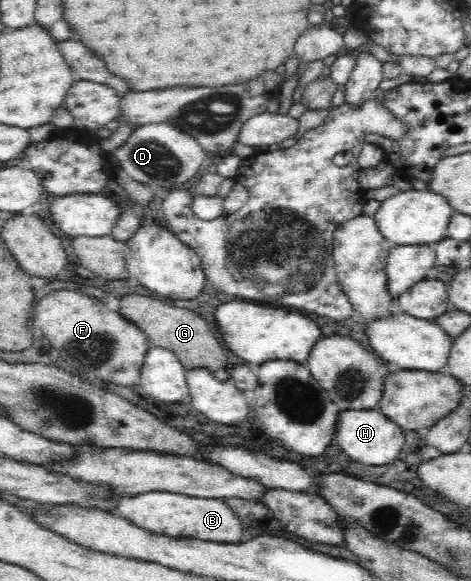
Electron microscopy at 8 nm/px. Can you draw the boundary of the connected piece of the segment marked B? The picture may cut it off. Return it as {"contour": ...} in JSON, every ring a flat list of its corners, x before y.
{"contour":[[152,491,124,496,116,501,116,513,152,533,180,539,200,539,221,544,240,542,243,522,223,499,189,497,186,494]]}

